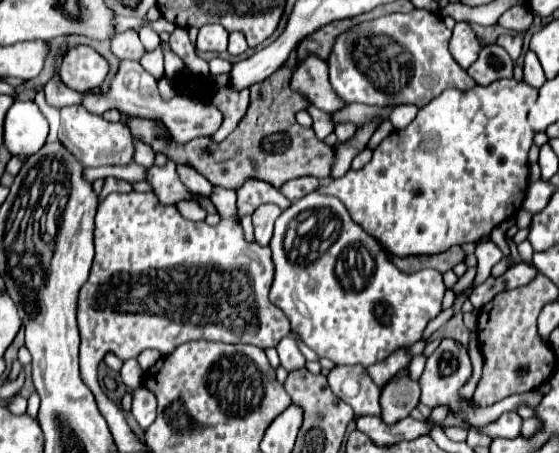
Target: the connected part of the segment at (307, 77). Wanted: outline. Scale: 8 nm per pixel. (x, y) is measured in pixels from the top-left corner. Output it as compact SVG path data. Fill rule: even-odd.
M309 56L295 72L293 76L293 88L305 92L305 96L313 102L313 106L327 110L327 112L339 112L347 104L337 98L337 92L333 90L329 82L329 68L319 58Z

